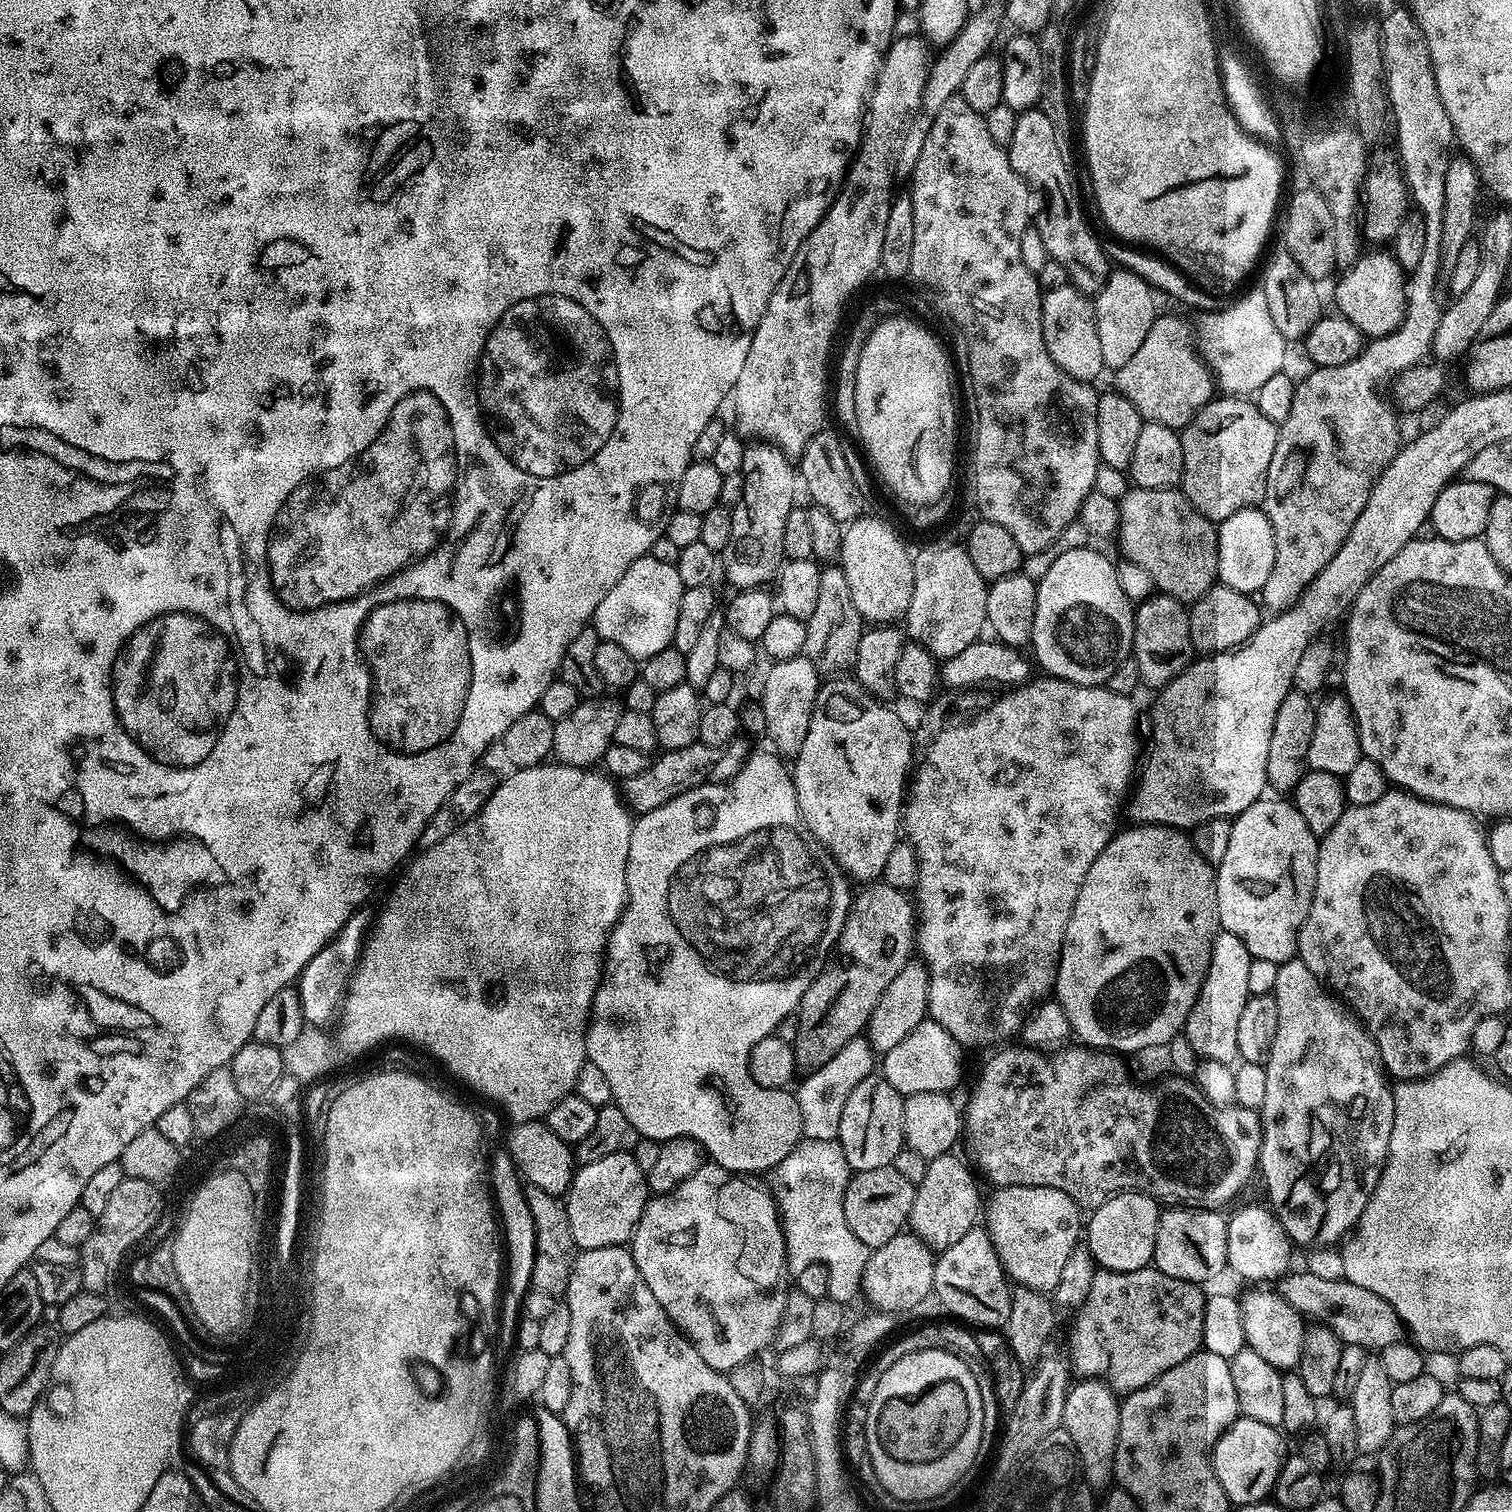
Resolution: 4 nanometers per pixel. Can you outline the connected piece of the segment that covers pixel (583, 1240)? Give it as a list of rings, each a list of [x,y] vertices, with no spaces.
[[[632,1152],[606,1154],[606,1158],[598,1158],[598,1162],[580,1164],[575,1169],[572,1185],[566,1193],[566,1207],[570,1218],[570,1234],[574,1238],[577,1249],[605,1248],[606,1246],[618,1248],[627,1245],[632,1239],[632,1232],[644,1212],[644,1207],[648,1205],[649,1199],[647,1175],[638,1166],[638,1162]]]

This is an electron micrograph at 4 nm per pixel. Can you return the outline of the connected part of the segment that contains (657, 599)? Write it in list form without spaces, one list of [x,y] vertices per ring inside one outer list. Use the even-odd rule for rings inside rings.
[[[646,555],[638,558],[610,586],[610,594],[598,602],[594,627],[601,640],[614,642],[633,656],[637,662],[658,654],[658,650],[672,647],[674,626],[678,623],[678,602],[682,602],[685,586],[675,564],[658,562],[658,558]]]

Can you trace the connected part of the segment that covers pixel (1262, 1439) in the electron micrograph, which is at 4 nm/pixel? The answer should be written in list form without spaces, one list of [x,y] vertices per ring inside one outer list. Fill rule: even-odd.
[[[1240,1416],[1217,1438],[1210,1453],[1212,1469],[1229,1505],[1258,1504],[1273,1495],[1286,1455],[1283,1438],[1280,1428],[1266,1426],[1266,1422],[1254,1422],[1249,1416]]]

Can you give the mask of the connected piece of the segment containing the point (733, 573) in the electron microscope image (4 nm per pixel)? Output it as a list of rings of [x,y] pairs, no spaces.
[[[752,442],[745,447],[743,473],[742,498],[732,508],[730,542],[722,553],[722,572],[724,570],[728,575],[729,582],[736,590],[767,585],[779,573],[780,565],[786,559],[782,533],[786,530],[786,518],[790,518],[790,510],[797,503],[796,488],[798,492],[798,472],[793,461],[772,442]]]

